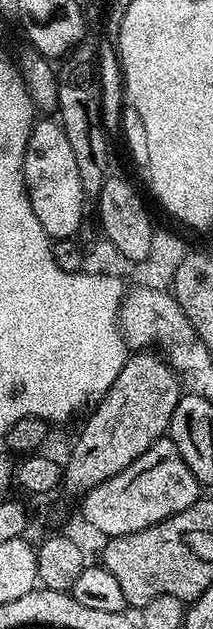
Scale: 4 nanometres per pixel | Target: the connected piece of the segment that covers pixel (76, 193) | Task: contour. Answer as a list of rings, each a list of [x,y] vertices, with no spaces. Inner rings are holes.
[[[37,121],[33,125],[24,157],[24,183],[28,185],[34,216],[38,216],[38,224],[42,224],[49,238],[55,240],[79,235],[86,195],[82,179],[78,176],[74,151],[70,149],[70,140],[66,140],[66,132],[59,121]]]

